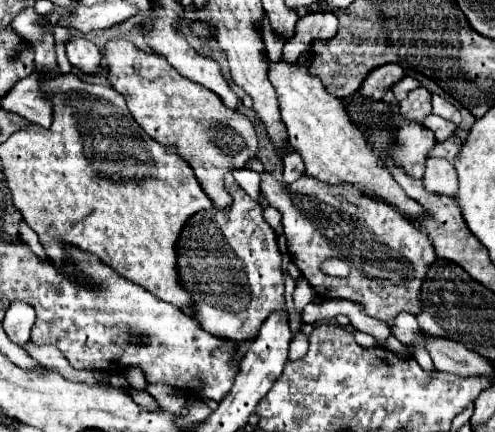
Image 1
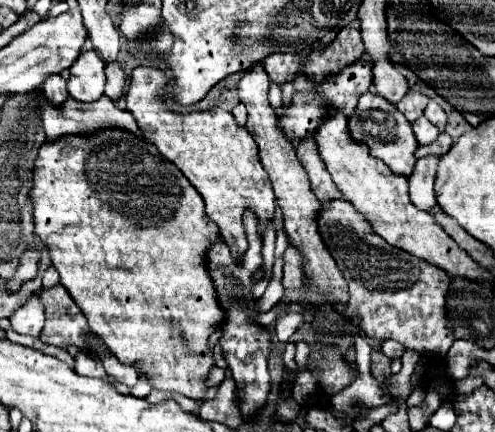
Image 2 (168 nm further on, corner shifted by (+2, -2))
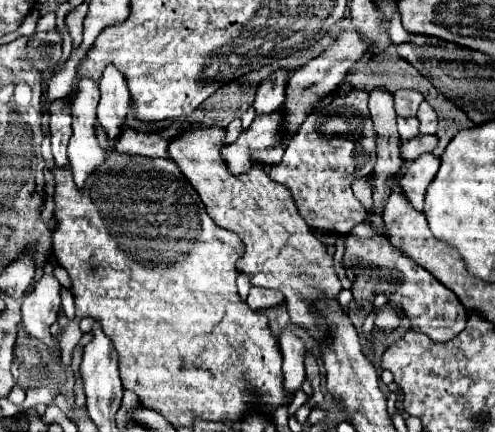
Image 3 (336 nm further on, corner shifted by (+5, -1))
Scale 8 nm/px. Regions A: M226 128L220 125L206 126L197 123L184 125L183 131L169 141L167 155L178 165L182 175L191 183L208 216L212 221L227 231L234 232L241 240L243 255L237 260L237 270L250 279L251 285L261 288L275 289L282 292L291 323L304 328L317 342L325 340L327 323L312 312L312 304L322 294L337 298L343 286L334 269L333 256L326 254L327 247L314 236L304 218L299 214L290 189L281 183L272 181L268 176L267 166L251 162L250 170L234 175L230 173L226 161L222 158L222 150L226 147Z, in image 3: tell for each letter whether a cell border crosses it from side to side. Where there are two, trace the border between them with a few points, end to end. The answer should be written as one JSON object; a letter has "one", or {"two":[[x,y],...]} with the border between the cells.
{"A":"one"}

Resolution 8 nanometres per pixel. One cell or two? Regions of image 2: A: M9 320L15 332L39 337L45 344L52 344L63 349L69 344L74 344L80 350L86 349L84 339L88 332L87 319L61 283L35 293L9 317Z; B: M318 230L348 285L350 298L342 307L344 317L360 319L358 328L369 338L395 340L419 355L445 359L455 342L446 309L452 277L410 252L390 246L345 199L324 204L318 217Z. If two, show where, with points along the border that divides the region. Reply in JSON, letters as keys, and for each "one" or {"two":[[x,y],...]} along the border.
{"A":{"two":[[35,295],[43,305],[45,317],[43,327],[38,336]]},"B":"one"}

